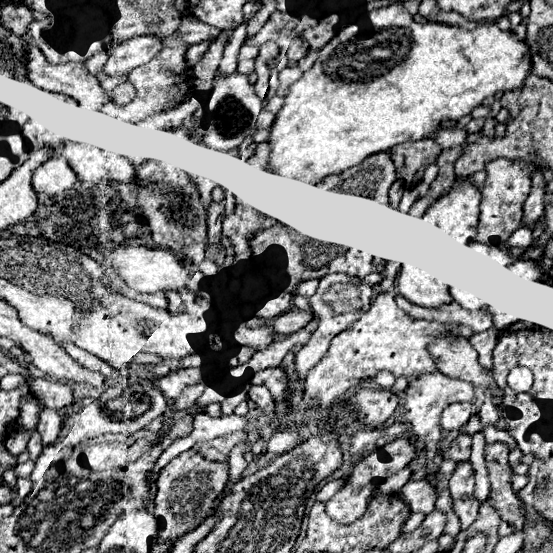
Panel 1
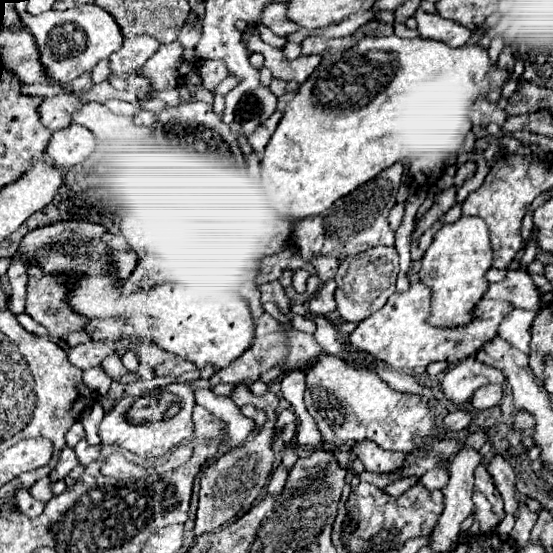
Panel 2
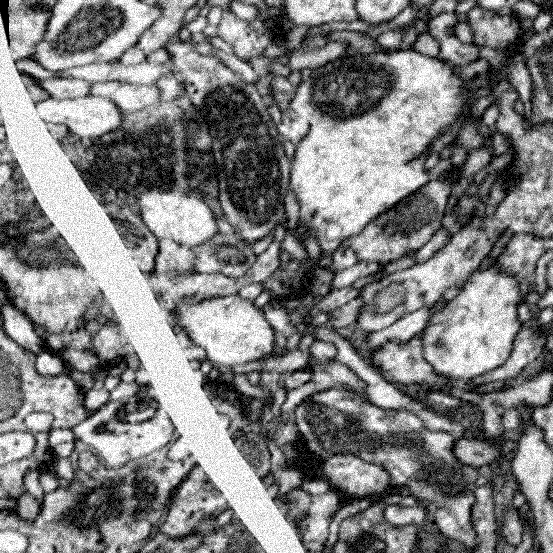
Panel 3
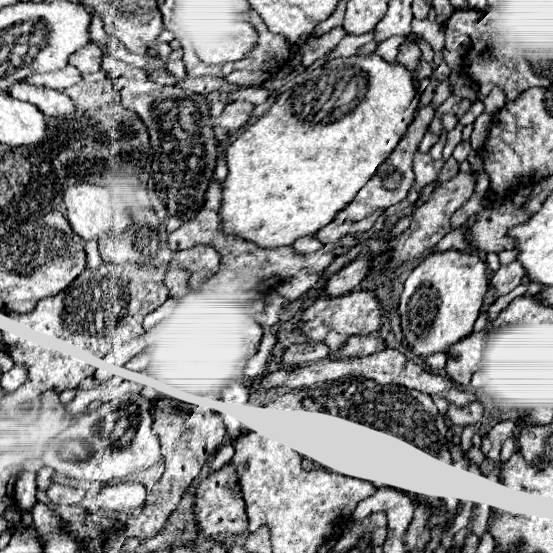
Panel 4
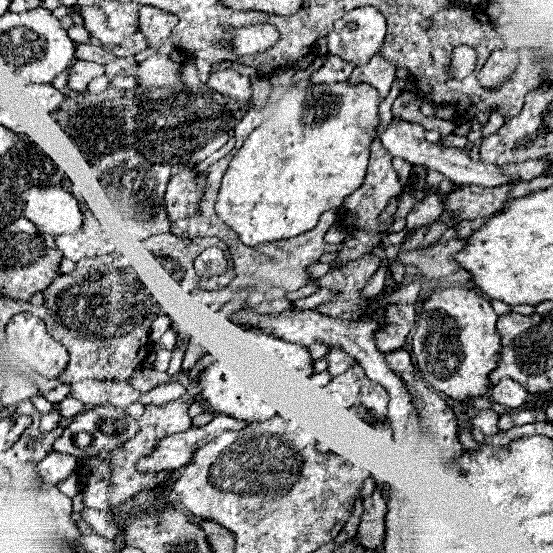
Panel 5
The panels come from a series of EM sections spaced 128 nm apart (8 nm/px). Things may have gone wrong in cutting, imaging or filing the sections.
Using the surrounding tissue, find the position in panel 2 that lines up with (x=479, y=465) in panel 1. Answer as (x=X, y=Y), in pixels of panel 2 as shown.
(x=508, y=450)

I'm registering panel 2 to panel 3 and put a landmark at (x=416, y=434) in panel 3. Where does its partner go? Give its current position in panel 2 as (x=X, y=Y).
(x=424, y=407)

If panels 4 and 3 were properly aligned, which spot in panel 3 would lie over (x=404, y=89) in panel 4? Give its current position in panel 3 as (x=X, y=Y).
(x=425, y=90)

